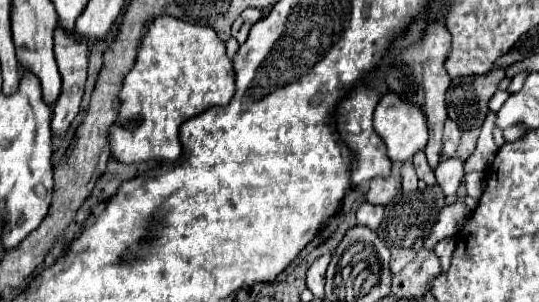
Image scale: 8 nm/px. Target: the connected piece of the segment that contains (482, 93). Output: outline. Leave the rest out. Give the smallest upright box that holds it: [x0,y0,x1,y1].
[447,69,505,129]

